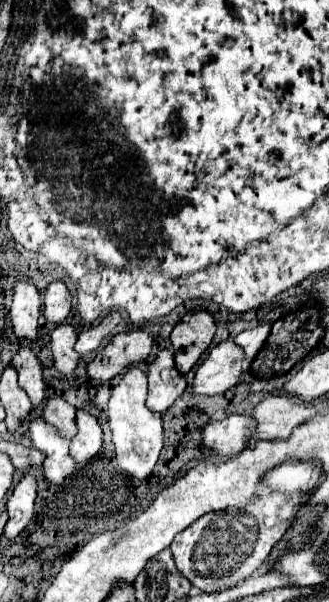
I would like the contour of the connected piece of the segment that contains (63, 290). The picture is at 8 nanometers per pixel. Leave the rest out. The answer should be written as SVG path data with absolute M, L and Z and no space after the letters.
M54 281L44 291L44 317L50 323L62 325L70 313L70 291L62 281Z

